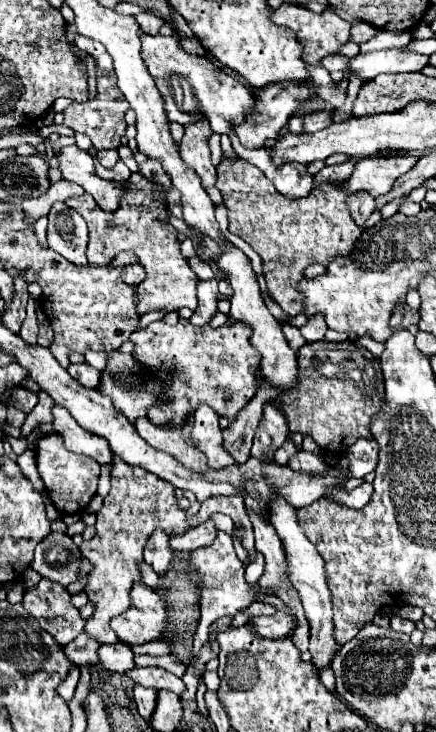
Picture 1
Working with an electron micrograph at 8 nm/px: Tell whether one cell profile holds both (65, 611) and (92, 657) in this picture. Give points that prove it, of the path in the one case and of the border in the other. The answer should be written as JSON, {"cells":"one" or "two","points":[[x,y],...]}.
{"cells":"two","points":[[63,648],[70,641],[79,637],[80,633],[85,630]]}

